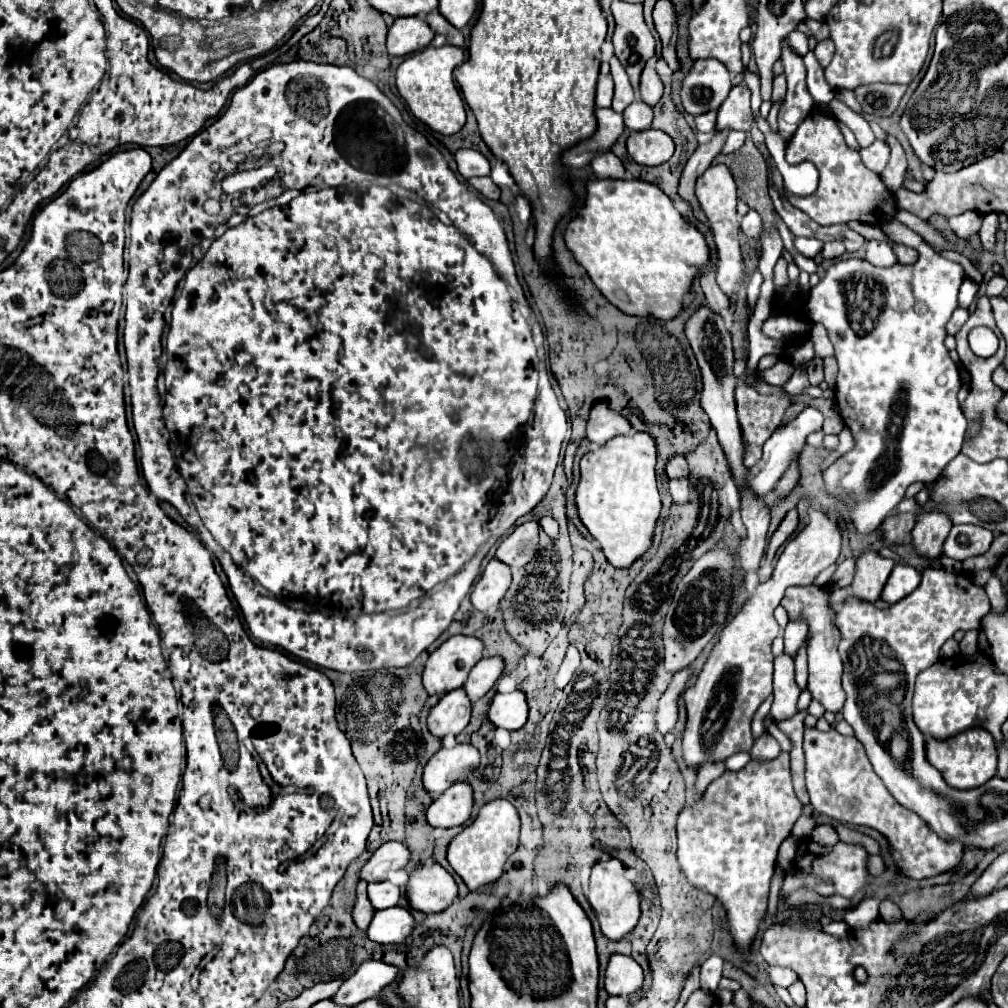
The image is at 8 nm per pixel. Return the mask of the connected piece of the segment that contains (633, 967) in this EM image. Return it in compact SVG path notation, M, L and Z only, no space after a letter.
M616 954L610 958L608 968L606 968L606 980L604 980L608 994L630 996L638 992L642 984L644 984L642 966L632 956Z

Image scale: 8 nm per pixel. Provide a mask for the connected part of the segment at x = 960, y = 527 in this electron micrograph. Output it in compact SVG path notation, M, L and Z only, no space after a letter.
M954 524L948 540L944 542L944 554L954 560L966 560L970 556L984 554L992 540L994 536L986 528L972 524Z

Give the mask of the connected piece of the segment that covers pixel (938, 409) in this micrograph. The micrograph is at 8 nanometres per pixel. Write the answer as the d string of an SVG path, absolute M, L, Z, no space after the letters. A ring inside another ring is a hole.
M922 240L922 252L914 264L896 262L894 266L878 268L864 258L836 258L820 282L810 290L806 316L824 324L836 348L840 370L834 400L844 424L856 438L856 446L826 468L824 478L828 492L850 506L850 520L862 534L868 534L882 524L904 498L904 492L912 482L930 484L936 480L962 448L966 416L956 398L962 378L944 346L946 322L958 306L956 296L962 280L964 268L936 254ZM892 424L900 428L898 434L890 434Z

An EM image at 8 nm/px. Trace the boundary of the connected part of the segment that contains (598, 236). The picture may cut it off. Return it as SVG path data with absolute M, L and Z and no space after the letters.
M592 180L586 204L566 226L564 240L598 290L630 316L676 318L684 308L684 296L690 292L694 278L710 264L710 248L704 236L680 216L672 200L658 186L642 180Z

